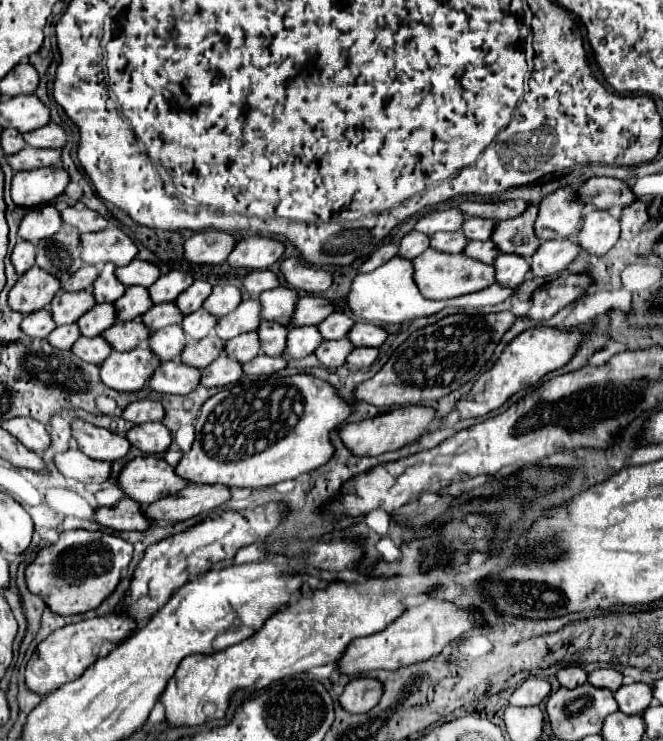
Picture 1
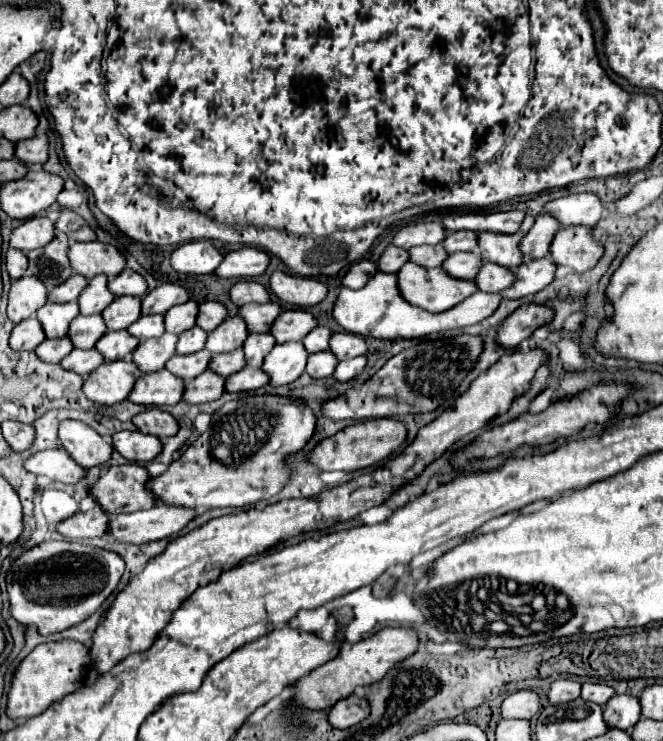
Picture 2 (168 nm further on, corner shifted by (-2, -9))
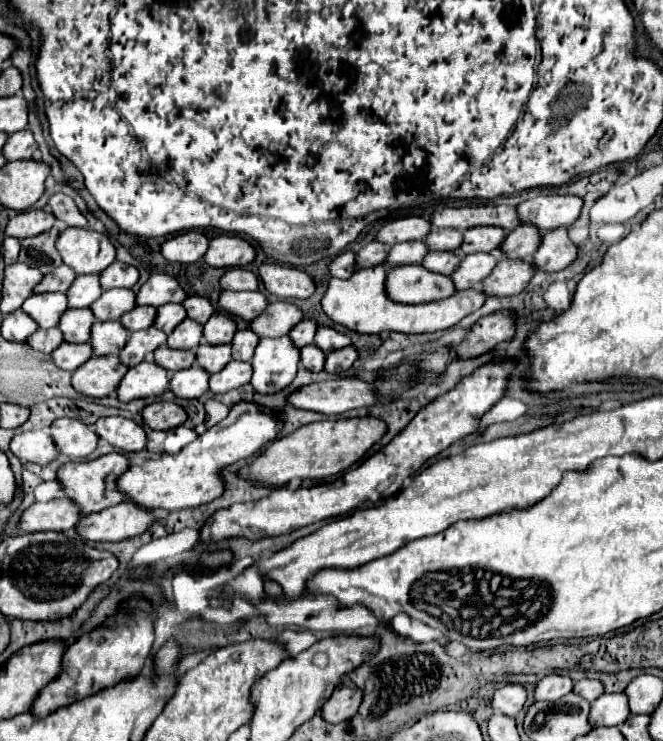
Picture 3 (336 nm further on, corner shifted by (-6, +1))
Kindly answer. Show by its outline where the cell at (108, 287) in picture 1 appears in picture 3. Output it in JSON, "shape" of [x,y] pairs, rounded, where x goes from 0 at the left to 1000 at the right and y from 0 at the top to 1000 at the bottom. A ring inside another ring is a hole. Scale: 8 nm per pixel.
{"shape":[[[130,370],[118,372],[109,386],[100,394],[103,416],[133,416],[142,405],[148,405],[154,397],[148,370]]]}

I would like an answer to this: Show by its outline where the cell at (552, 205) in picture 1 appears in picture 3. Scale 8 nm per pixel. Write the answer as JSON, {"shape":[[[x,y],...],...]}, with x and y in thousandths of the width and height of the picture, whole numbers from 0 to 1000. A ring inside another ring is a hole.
{"shape":[[[778,305],[763,313],[763,321],[754,329],[754,340],[769,351],[799,351],[814,327],[814,313],[802,305]]]}

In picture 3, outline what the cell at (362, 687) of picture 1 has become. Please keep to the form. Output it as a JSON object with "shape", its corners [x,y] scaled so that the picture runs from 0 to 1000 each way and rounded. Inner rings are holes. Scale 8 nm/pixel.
{"shape":[[[528,918],[513,920],[501,939],[489,947],[483,955],[483,966],[498,977],[498,974],[522,974],[531,969],[546,947],[546,931],[540,926],[531,926]]]}

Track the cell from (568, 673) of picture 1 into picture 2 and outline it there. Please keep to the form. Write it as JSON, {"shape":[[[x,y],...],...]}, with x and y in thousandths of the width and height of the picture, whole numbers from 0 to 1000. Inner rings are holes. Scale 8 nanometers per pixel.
{"shape":[[[839,918],[830,926],[827,945],[830,950],[851,950],[860,945],[869,945],[875,939],[875,923],[866,918]]]}

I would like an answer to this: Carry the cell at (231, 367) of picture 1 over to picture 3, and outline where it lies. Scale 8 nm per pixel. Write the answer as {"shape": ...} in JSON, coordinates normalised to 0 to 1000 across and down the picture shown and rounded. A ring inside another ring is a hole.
{"shape":[[[293,491],[284,499],[271,499],[256,507],[256,529],[265,537],[302,537],[314,529],[314,510],[311,499],[302,499]]]}

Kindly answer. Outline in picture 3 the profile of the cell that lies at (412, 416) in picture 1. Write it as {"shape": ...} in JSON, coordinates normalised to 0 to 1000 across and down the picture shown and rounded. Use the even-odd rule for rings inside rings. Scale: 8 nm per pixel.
{"shape":[[[561,561],[519,564],[519,567],[483,567],[452,575],[434,588],[407,596],[398,610],[374,626],[374,648],[389,656],[425,659],[437,648],[489,648],[507,642],[540,623],[576,588],[582,586],[582,572]]]}

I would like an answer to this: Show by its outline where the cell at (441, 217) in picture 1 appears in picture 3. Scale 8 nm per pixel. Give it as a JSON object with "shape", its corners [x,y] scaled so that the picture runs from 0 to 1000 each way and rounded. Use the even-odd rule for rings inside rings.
{"shape":[[[620,290],[579,302],[579,305],[570,310],[567,324],[576,327],[579,332],[591,335],[594,329],[603,329],[603,327],[637,324],[637,321],[646,316],[646,310],[649,310],[649,305],[646,305],[646,297],[643,297],[643,294]]]}

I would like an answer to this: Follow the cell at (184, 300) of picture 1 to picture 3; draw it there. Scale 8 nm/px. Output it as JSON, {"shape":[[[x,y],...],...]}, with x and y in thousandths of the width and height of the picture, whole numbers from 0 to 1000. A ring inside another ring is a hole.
{"shape":[[[247,410],[247,413],[235,416],[235,432],[229,440],[244,445],[247,451],[256,451],[278,429],[281,429],[281,424],[278,424],[275,410]]]}

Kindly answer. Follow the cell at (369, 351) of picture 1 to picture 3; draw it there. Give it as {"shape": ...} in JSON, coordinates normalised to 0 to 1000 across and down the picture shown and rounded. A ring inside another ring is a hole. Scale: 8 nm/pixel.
{"shape":[[[522,467],[522,470],[513,470],[513,472],[504,472],[492,480],[492,494],[489,499],[498,502],[498,505],[507,505],[507,502],[522,502],[534,486],[540,483],[540,475],[534,467]]]}

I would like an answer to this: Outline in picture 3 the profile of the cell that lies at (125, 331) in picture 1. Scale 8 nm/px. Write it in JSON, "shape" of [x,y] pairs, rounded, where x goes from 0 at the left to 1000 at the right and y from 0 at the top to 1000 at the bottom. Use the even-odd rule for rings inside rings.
{"shape":[[[142,435],[136,467],[145,480],[163,480],[178,478],[187,470],[187,462],[193,459],[193,445],[181,440],[181,435]]]}

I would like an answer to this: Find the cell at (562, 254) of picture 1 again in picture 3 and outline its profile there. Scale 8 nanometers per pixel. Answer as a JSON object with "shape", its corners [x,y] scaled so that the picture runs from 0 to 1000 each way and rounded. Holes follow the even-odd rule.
{"shape":[[[754,351],[742,370],[727,378],[724,391],[733,399],[772,399],[784,397],[799,375],[808,370],[799,354],[766,354]]]}

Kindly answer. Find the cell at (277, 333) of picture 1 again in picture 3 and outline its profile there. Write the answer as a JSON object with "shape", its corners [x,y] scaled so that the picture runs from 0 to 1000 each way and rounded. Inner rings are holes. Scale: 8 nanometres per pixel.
{"shape":[[[377,443],[371,445],[359,445],[350,456],[350,483],[353,486],[368,486],[368,489],[377,489],[380,486],[380,478],[383,478],[383,470],[389,467],[389,453],[380,451]]]}

